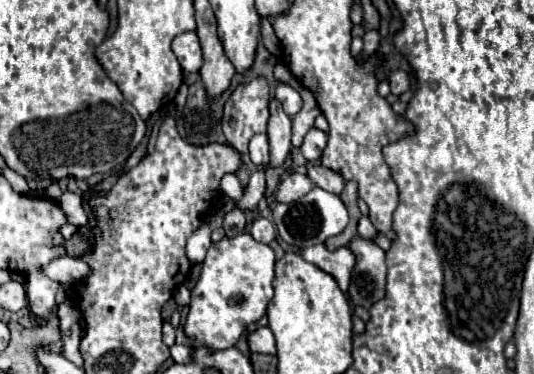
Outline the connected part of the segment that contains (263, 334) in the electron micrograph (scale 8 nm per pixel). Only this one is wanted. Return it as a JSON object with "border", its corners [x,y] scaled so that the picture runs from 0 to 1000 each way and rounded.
{"border":[[[487,874],[483,885],[468,890],[464,922],[468,922],[468,939],[476,944],[506,944],[506,949],[517,944],[517,906],[502,874]]]}

